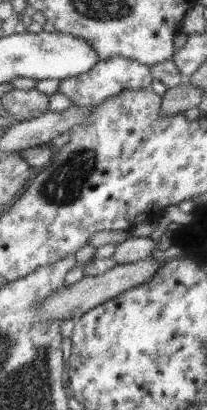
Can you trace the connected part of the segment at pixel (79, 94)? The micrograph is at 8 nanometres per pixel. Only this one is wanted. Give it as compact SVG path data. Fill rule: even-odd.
M110 57L106 60L99 61L92 70L86 74L62 79L58 93L64 94L76 106L89 107L98 104L113 94L123 92L123 90L138 89L150 86L152 83L150 67L139 64L138 62L123 58Z

